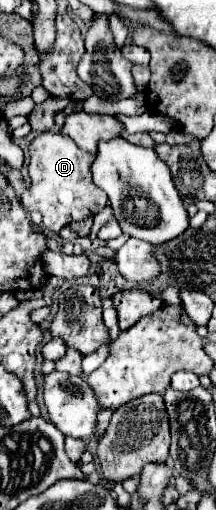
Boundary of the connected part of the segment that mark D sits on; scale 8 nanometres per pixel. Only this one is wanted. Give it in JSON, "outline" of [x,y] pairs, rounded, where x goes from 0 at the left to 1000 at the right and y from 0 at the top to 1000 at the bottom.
{"outline":[[[278,259],[176,263],[139,282],[130,337],[148,361],[93,384],[102,404],[130,416],[185,416],[204,427],[194,439],[241,455],[278,455],[278,447],[315,443],[324,435],[426,427],[500,396],[500,384],[481,384],[481,376],[463,376],[463,369],[426,361],[417,325],[435,310],[435,302],[370,294],[333,271]]]}

